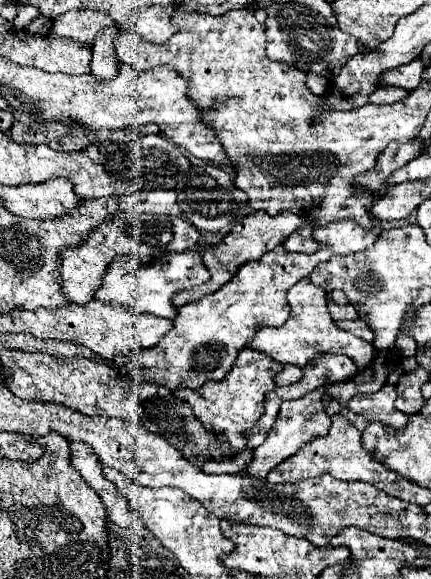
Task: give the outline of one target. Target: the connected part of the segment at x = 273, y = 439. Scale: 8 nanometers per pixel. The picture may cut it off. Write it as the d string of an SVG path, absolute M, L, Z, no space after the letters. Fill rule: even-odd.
M318 388L304 398L298 398L298 400L288 400L280 406L280 414L274 422L274 428L272 432L268 434L268 438L264 440L264 444L256 450L260 450L260 454L256 454L254 462L250 464L248 468L248 474L250 476L260 476L260 478L266 478L266 474L276 466L280 464L282 460L286 460L288 456L296 454L308 440L312 438L323 437L328 434L331 427L331 417L326 413L324 406L322 406L322 398L326 394L326 388Z

